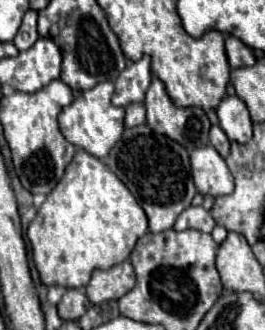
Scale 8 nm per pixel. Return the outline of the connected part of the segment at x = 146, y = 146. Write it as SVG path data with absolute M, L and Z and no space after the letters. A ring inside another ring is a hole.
M146 125L126 129L122 139L116 143L116 147L106 157L106 165L142 205L150 221L148 229L152 233L170 229L176 217L192 203L192 197L196 195L186 149L164 135L156 135Z

